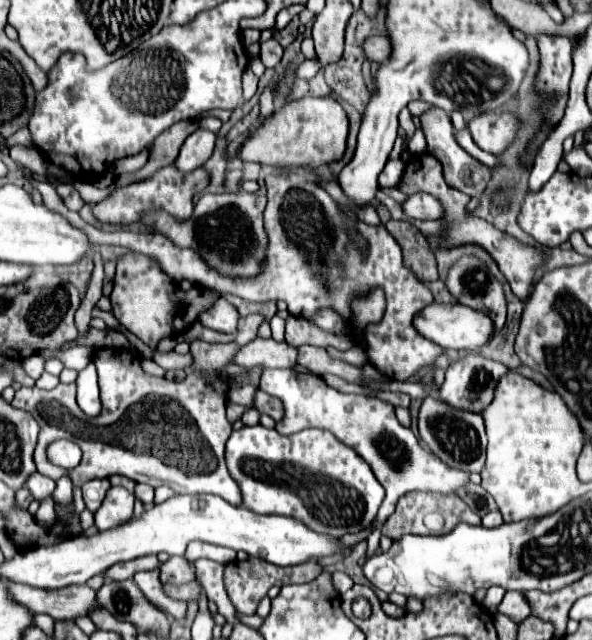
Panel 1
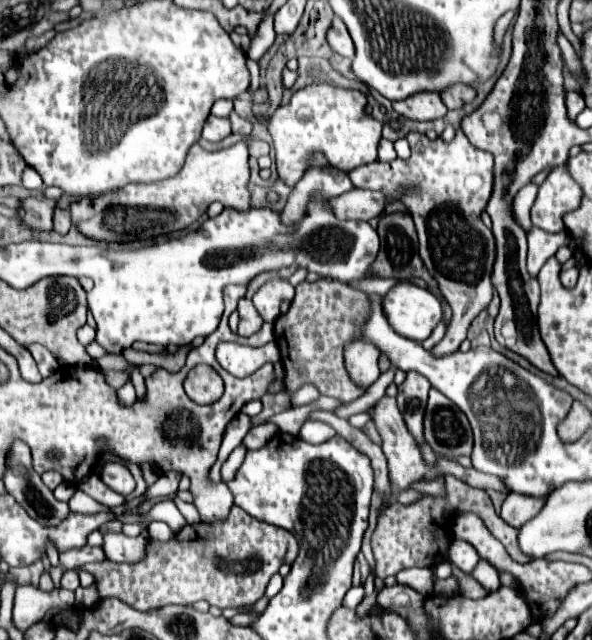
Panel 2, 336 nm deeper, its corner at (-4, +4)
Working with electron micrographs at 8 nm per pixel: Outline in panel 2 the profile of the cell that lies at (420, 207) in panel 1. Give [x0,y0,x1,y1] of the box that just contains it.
[330,189,390,221]

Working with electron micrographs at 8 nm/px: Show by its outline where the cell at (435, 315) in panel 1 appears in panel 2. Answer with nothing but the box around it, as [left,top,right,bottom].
[382,281,442,341]

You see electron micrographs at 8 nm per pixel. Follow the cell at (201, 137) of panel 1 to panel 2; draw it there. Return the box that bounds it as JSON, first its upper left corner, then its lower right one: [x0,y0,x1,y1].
[202,115,232,141]

